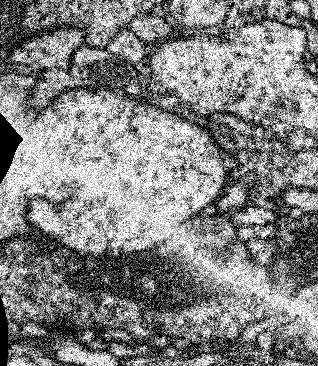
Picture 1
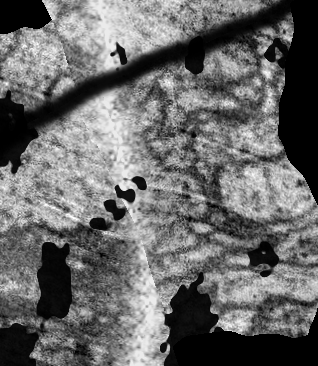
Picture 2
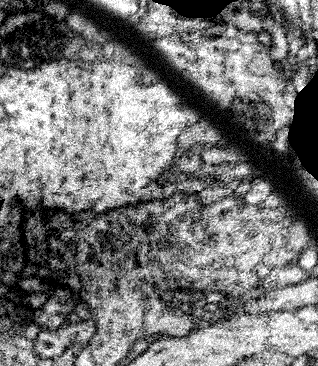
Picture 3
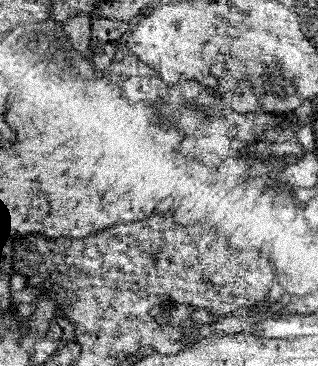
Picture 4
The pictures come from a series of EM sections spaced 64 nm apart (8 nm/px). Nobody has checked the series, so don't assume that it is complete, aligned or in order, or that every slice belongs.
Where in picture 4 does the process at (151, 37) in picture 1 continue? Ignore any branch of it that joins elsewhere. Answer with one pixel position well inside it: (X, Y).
(127, 6)

